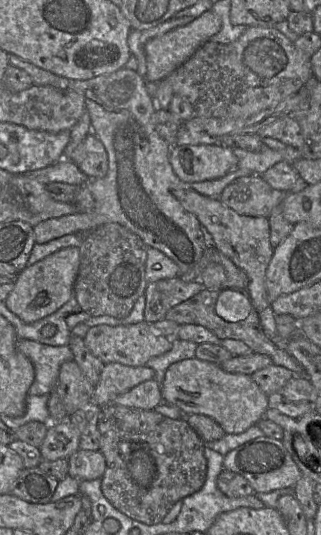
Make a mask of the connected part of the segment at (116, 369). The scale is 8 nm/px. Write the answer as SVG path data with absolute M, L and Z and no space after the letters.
M120 363L105 364L100 380L94 387L91 402L101 408L111 404L115 398L128 392L142 382L154 379L155 372L148 366L126 366Z

